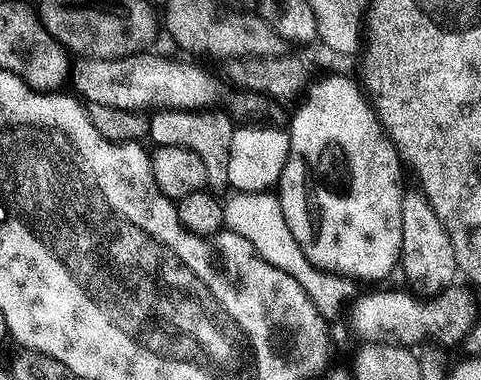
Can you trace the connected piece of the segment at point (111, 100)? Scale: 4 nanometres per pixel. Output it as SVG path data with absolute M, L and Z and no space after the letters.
M154 52L133 54L127 58L86 60L79 70L77 67L73 71L72 86L73 82L73 89L87 103L108 104L139 112L210 108L215 105L214 97L218 94L217 80L204 67L194 62L157 58Z

